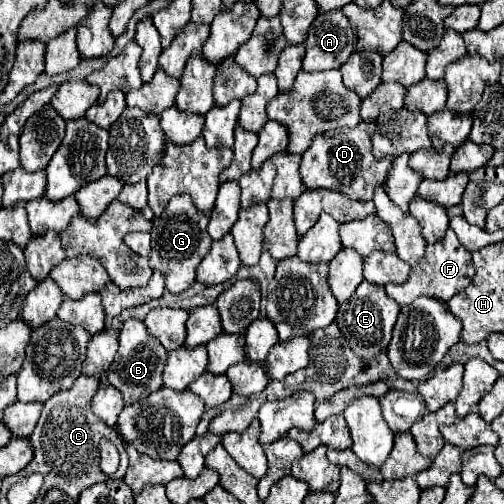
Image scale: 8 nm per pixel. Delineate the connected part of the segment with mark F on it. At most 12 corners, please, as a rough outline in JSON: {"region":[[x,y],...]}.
{"region":[[454,230],[388,284],[400,306],[418,296],[448,302],[474,278],[472,254]]}

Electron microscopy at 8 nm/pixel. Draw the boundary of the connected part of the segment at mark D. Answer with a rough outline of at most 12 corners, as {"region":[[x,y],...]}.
{"region":[[376,124],[316,136],[302,154],[306,188],[372,200],[390,160],[372,156]]}

